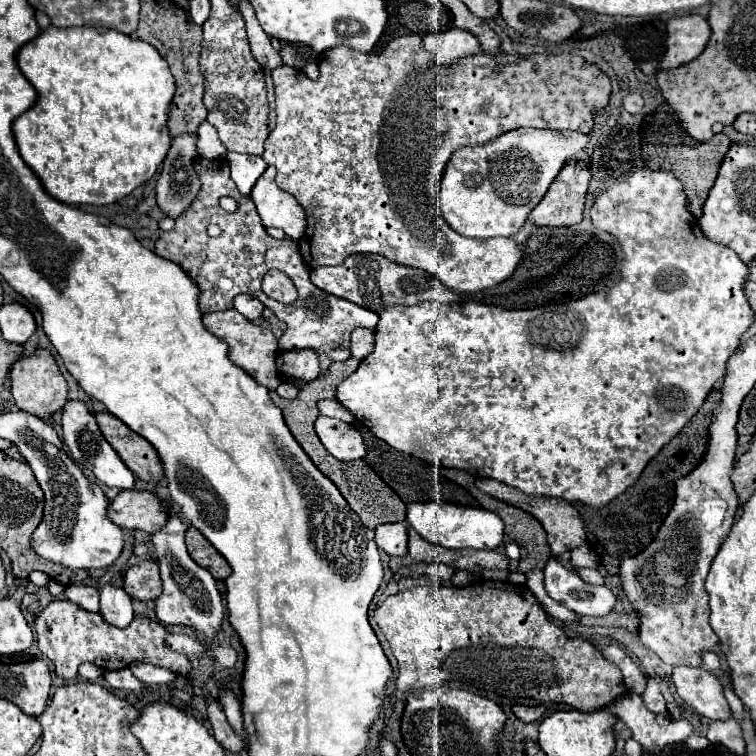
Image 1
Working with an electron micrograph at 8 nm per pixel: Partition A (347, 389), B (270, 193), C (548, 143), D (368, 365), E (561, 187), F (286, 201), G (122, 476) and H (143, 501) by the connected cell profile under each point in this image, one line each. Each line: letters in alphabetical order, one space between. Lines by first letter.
A D
B F
C
E
G
H

